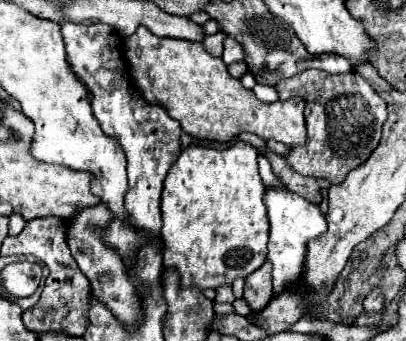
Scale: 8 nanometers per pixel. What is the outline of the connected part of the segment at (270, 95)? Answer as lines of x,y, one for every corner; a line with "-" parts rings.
257,83
252,91
256,95
256,97
262,102
273,103
279,100
278,92
274,87

